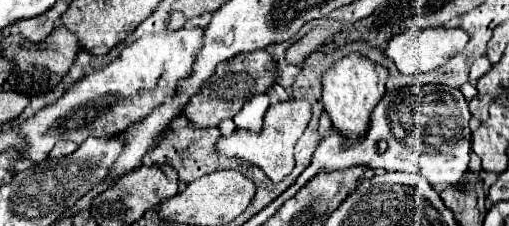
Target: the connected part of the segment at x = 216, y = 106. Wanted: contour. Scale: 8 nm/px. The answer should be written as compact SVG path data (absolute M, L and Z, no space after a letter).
M255 50L251 54L239 54L217 66L215 74L203 84L201 92L191 98L185 108L185 118L197 128L219 126L221 120L233 118L251 96L265 94L277 82L277 62L267 50Z

